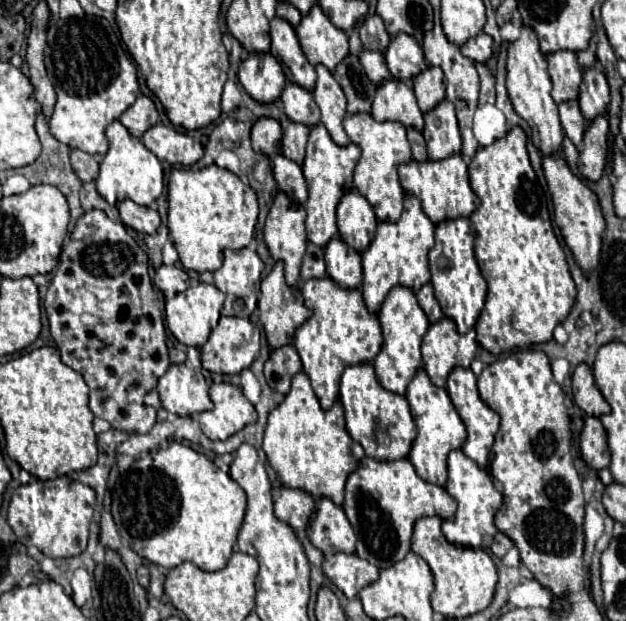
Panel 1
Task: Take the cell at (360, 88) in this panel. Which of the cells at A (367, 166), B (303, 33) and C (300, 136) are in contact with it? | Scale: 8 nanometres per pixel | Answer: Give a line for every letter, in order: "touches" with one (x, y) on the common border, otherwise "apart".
A: touches (358, 113)
B: touches (339, 62)
C: apart

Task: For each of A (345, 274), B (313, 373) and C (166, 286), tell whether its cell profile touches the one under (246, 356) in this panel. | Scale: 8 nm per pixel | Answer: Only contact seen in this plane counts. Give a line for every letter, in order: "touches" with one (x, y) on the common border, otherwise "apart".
A: apart
B: apart
C: apart

